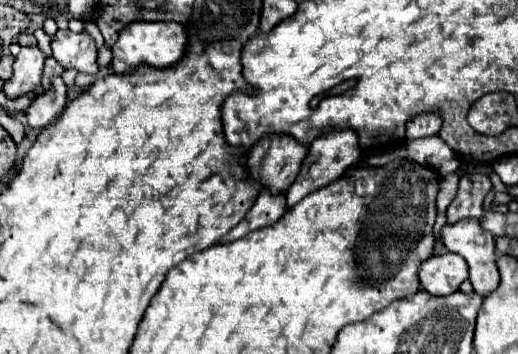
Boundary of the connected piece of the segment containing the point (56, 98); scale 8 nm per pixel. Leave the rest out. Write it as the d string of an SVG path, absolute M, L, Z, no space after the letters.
M60 78L52 80L52 90L46 90L44 94L36 96L36 100L32 102L32 106L26 110L26 118L32 130L42 130L48 124L52 124L62 110L66 108L66 92L68 88L64 86L64 82Z

